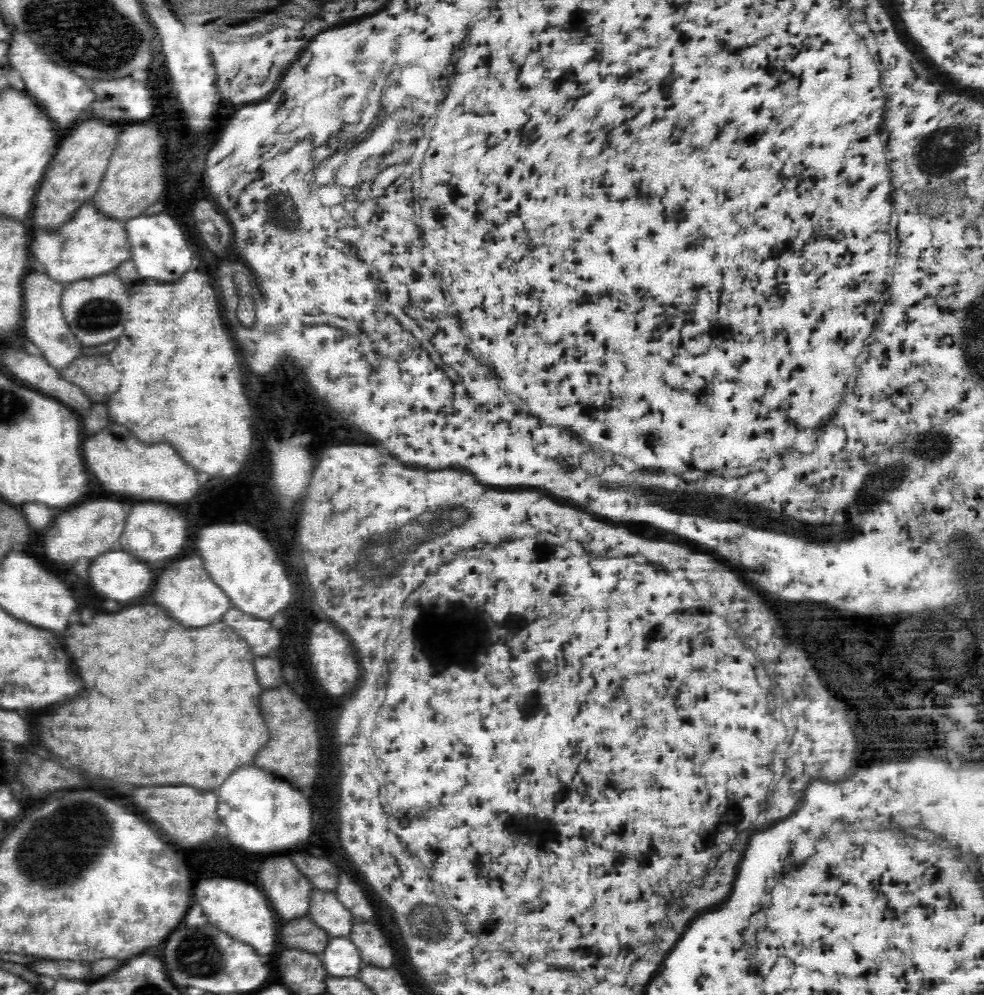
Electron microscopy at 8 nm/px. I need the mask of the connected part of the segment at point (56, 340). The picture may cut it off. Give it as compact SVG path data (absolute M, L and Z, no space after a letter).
M28 270L26 278L22 281L24 312L26 312L26 316L23 316L24 334L40 348L48 364L58 371L68 367L82 352L81 341L69 329L61 311L63 288L63 283L52 280L46 273L36 274L35 270Z

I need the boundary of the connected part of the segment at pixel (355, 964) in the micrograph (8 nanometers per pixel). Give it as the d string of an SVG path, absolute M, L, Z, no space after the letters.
M349 937L329 938L320 957L327 974L339 979L358 976L364 966L357 945Z

